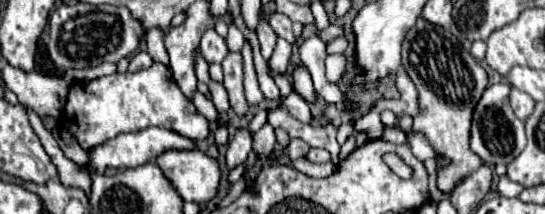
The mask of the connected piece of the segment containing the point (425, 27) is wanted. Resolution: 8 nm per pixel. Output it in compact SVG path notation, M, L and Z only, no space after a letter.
M422 17L402 43L402 67L420 95L420 113L414 117L412 131L422 133L436 155L450 159L446 167L438 169L438 189L452 193L458 183L482 165L480 157L470 149L470 115L474 113L474 103L478 103L482 91L488 87L488 75L448 29L432 25Z

